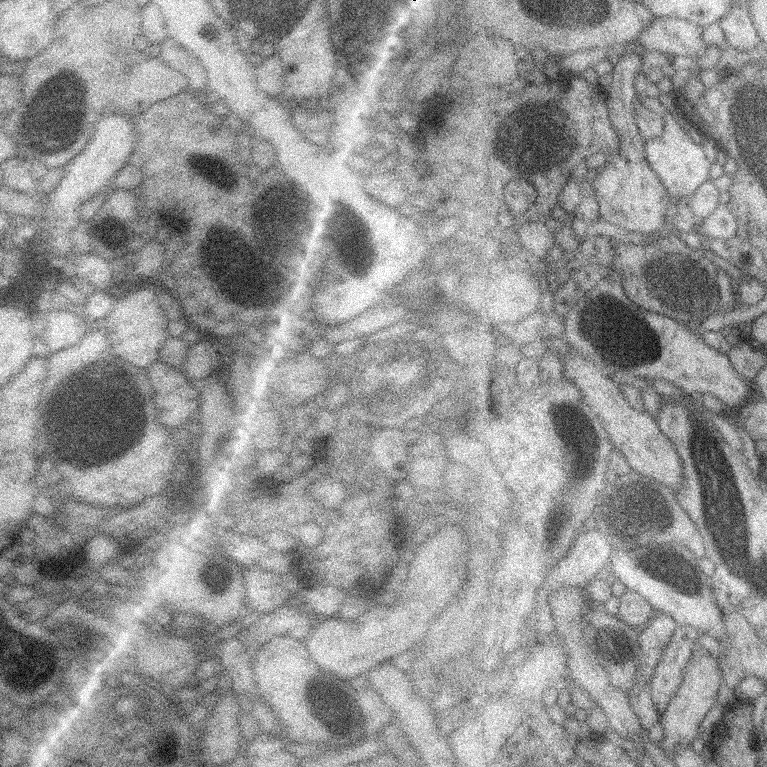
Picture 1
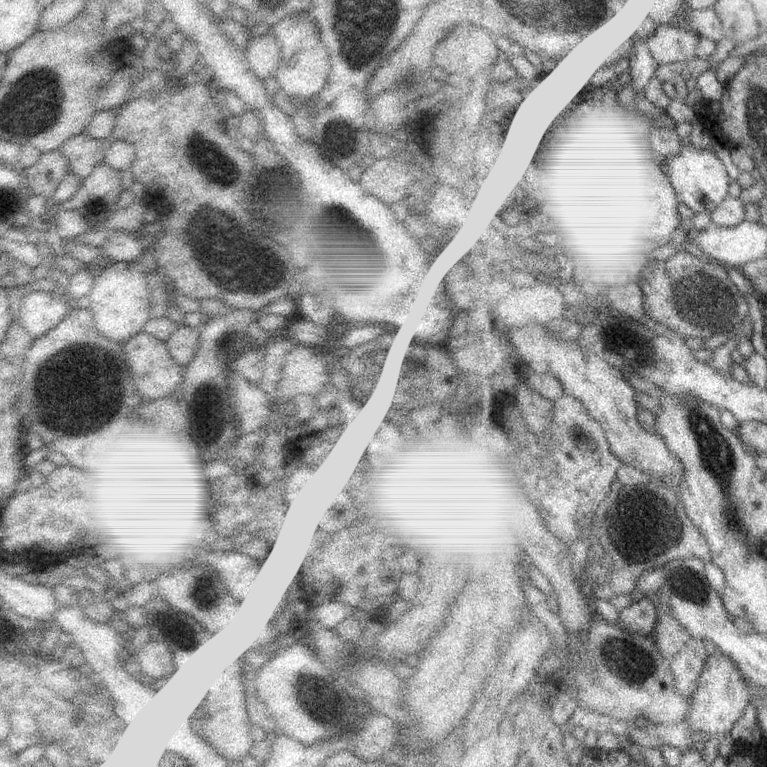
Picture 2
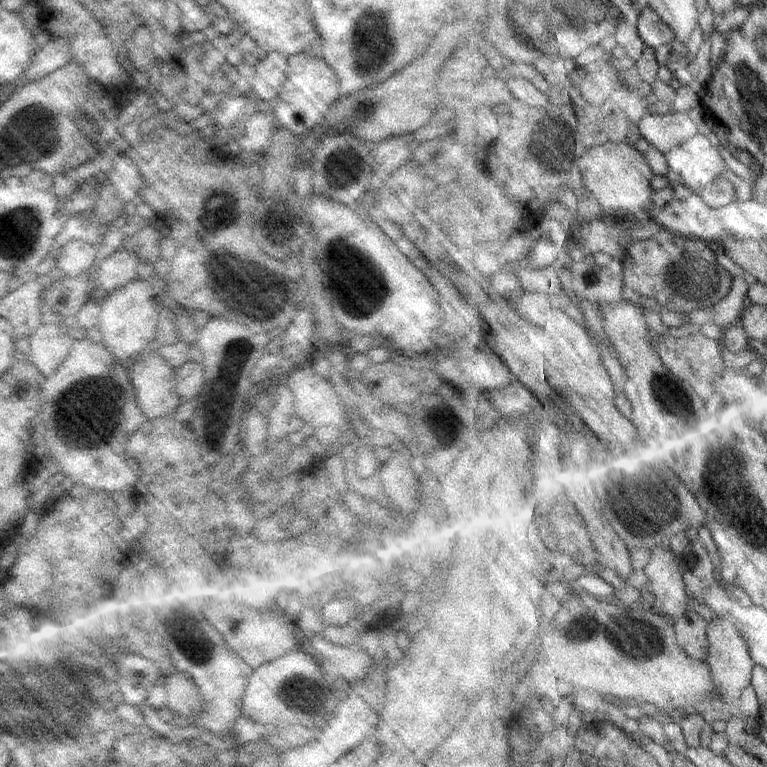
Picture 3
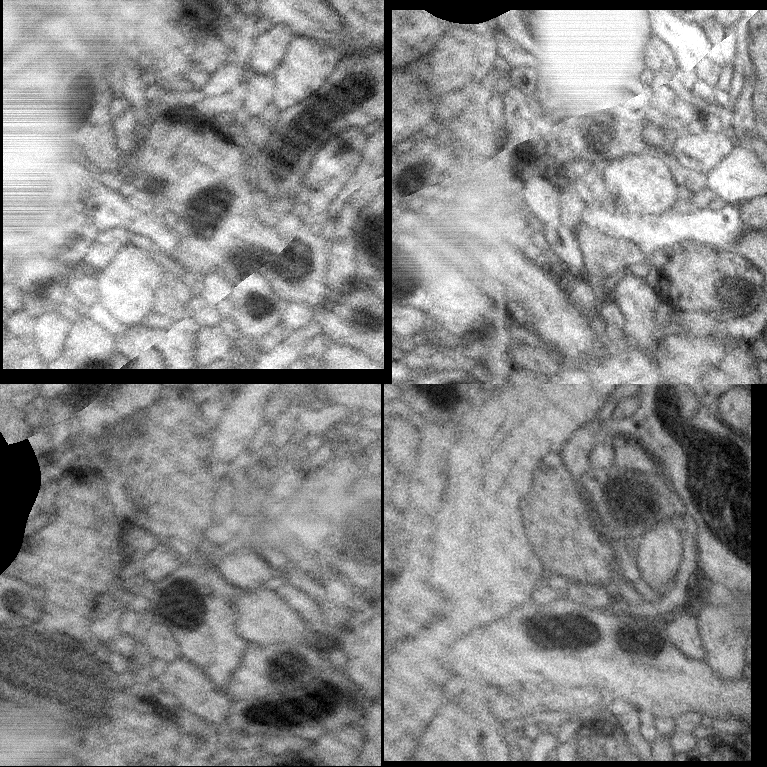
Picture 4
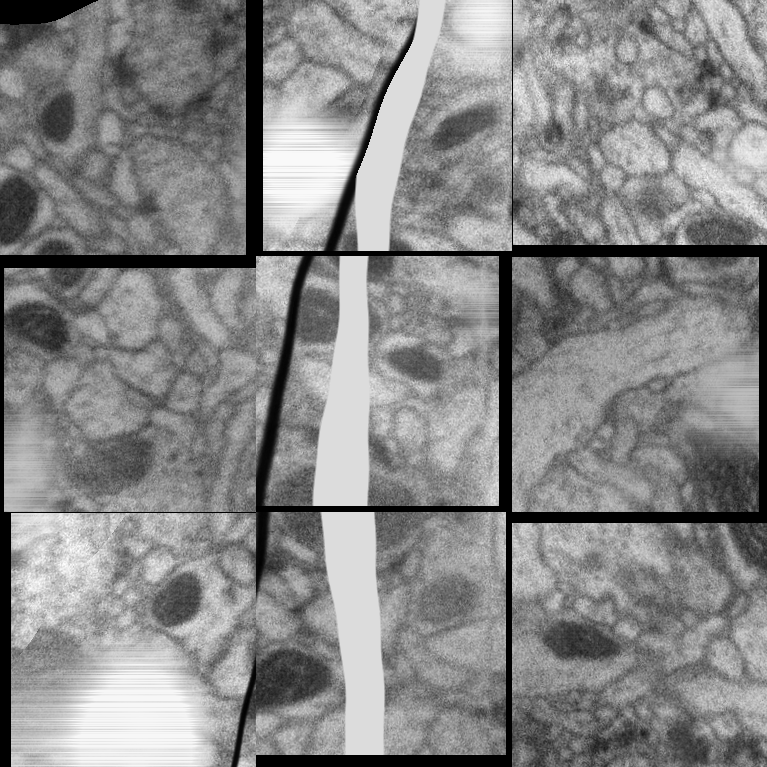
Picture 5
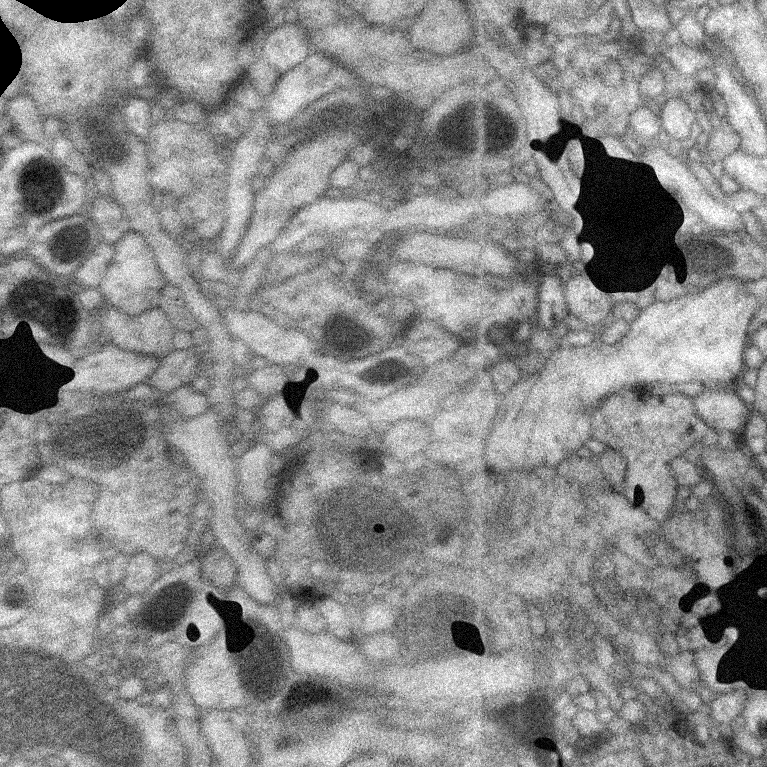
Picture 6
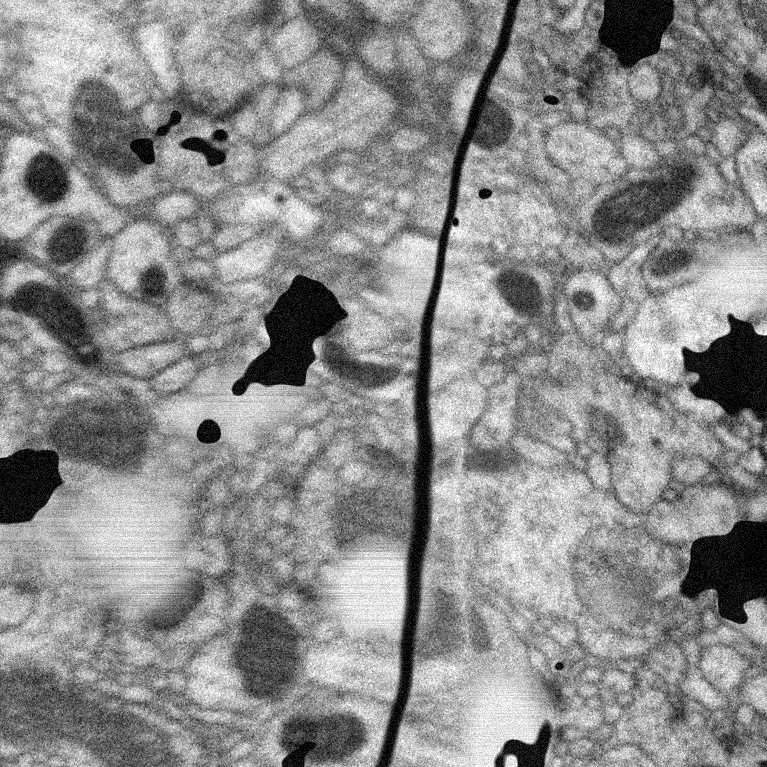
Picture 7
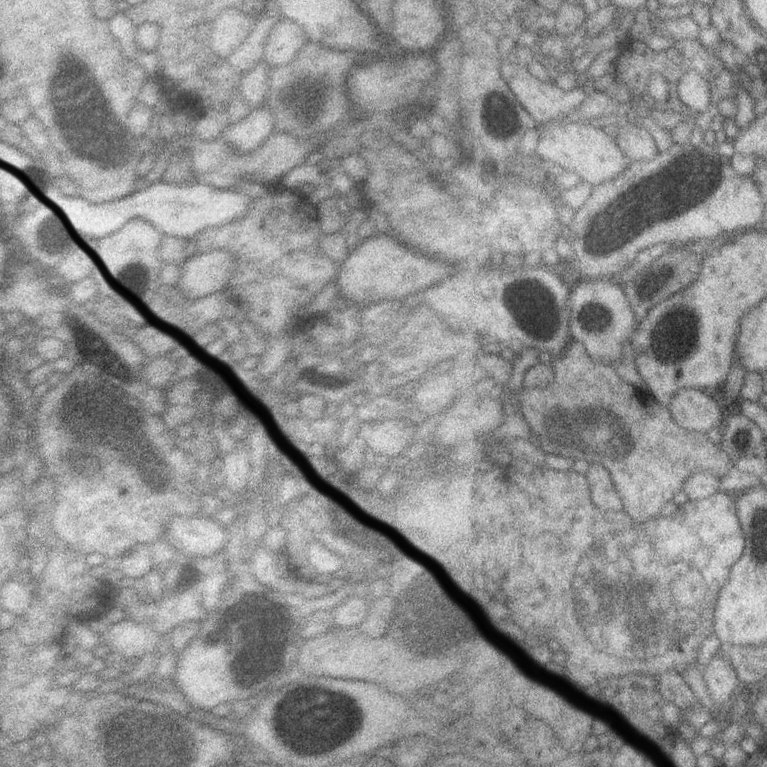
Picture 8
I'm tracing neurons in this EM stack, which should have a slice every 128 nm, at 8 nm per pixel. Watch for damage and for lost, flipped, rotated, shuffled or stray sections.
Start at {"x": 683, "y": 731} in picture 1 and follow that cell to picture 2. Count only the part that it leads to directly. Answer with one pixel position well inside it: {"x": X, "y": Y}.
{"x": 722, "y": 695}

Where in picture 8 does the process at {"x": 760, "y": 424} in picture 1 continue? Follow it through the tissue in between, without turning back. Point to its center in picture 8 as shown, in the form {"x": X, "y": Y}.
{"x": 695, "y": 409}

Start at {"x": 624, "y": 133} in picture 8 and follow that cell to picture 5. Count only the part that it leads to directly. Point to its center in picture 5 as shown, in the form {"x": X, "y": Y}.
{"x": 699, "y": 172}

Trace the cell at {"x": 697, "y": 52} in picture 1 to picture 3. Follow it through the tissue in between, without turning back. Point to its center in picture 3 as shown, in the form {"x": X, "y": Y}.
{"x": 655, "y": 31}

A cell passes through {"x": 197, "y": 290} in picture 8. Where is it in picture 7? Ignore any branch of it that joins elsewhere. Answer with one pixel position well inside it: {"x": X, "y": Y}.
{"x": 253, "y": 260}

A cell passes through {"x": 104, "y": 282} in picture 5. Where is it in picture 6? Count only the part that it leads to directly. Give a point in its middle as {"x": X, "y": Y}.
{"x": 90, "y": 272}

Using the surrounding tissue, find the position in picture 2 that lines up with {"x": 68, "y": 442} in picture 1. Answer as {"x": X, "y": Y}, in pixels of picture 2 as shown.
{"x": 52, "y": 422}

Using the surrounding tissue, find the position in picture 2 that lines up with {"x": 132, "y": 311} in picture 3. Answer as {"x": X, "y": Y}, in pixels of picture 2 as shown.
{"x": 122, "y": 281}

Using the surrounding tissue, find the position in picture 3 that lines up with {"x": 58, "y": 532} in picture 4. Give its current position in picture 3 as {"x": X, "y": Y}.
{"x": 40, "y": 558}

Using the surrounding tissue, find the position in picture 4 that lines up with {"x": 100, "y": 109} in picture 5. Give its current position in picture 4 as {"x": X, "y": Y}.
{"x": 117, "y": 90}

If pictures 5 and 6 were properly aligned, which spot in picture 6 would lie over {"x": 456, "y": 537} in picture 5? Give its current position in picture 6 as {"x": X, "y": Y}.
{"x": 446, "y": 562}

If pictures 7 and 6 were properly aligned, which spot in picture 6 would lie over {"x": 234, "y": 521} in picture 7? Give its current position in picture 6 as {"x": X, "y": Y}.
{"x": 223, "y": 519}

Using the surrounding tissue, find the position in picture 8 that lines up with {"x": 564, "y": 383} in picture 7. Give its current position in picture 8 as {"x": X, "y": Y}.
{"x": 567, "y": 394}

